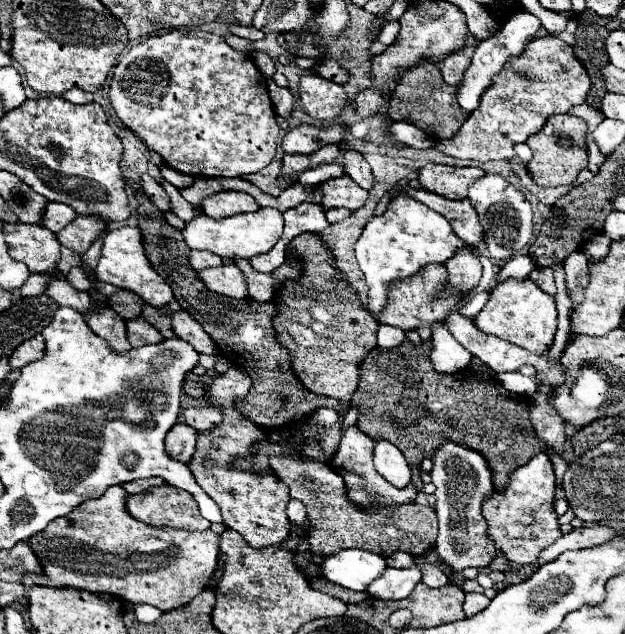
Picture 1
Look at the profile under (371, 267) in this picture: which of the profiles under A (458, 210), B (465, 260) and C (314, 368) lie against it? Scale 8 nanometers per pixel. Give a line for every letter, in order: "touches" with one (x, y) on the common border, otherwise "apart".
A: touches (438, 213)
B: touches (453, 253)
C: touches (371, 314)

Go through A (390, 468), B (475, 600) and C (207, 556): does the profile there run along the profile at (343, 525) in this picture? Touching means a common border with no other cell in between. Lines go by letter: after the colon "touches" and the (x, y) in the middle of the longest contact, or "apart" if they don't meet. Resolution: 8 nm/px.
A: apart
B: apart
C: apart

